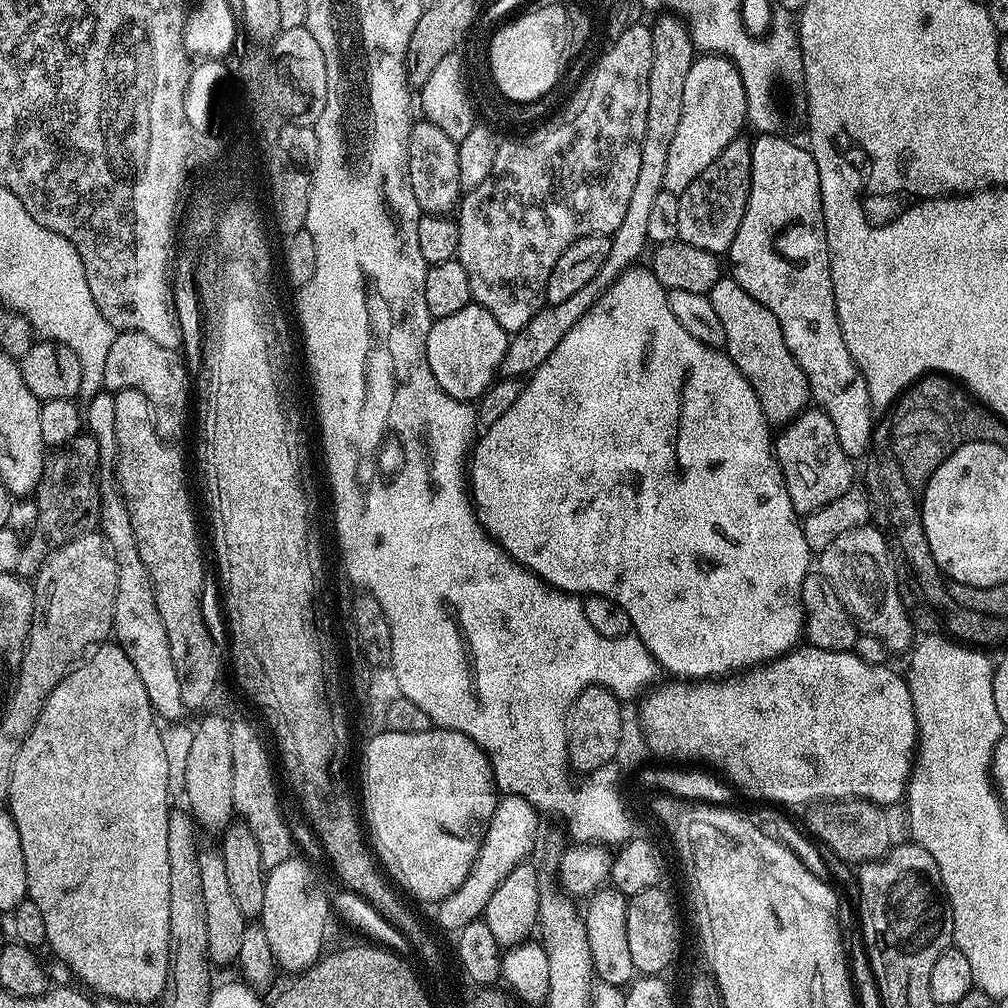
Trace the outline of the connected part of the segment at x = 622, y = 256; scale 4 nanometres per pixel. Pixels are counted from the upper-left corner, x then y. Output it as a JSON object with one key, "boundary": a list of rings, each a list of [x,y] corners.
{"boundary":[[[660,14],[653,20],[656,21],[651,21],[650,24],[654,46],[654,58],[650,66],[650,110],[646,110],[642,162],[638,165],[638,178],[634,181],[634,191],[630,194],[626,214],[622,217],[618,230],[612,232],[610,255],[606,257],[606,262],[602,262],[602,270],[598,270],[598,274],[594,274],[594,278],[590,278],[586,286],[581,286],[578,294],[566,298],[566,302],[541,308],[538,314],[534,314],[534,318],[530,318],[530,322],[526,322],[523,330],[509,339],[508,349],[500,367],[504,376],[524,378],[535,372],[538,366],[542,366],[542,362],[546,362],[546,358],[554,354],[554,346],[558,346],[558,342],[562,342],[562,338],[566,338],[566,334],[570,334],[570,330],[578,326],[580,319],[596,305],[602,294],[606,294],[606,290],[615,280],[639,261],[636,259],[643,254],[644,247],[649,247],[650,209],[658,194],[664,191],[666,157],[670,154],[670,142],[674,142],[678,121],[682,118],[682,93],[686,90],[686,77],[690,75],[690,66],[698,55],[697,48],[692,44],[692,31],[679,15]]]}

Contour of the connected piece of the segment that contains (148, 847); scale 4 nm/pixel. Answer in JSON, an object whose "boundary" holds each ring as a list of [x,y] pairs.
{"boundary":[[[104,642],[93,647],[90,655],[81,659],[46,698],[42,714],[38,714],[38,722],[34,722],[26,742],[22,742],[22,750],[18,750],[18,758],[14,758],[6,805],[7,811],[14,818],[14,826],[18,826],[18,838],[22,838],[22,858],[26,858],[27,899],[38,906],[46,921],[47,947],[52,947],[55,959],[66,965],[73,977],[81,976],[94,991],[100,992],[96,994],[109,1000],[121,1000],[129,1006],[154,1003],[160,995],[165,995],[170,984],[170,858],[166,854],[166,830],[170,815],[168,748],[160,737],[159,726],[158,717],[150,706],[150,698],[146,698],[146,686],[142,686],[142,678],[138,678],[134,662],[126,658],[126,650],[122,650],[115,642]]]}

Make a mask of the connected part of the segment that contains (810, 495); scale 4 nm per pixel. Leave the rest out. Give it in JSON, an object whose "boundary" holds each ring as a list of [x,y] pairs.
{"boundary":[[[812,406],[789,420],[775,433],[776,461],[786,482],[790,502],[798,514],[807,514],[834,502],[853,487],[853,461],[838,446],[838,434],[834,434],[834,422],[819,407]]]}

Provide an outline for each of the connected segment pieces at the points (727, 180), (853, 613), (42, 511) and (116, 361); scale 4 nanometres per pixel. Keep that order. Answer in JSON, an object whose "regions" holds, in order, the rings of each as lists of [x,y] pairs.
{"regions":[[[[737,138],[686,186],[684,192],[679,193],[680,205],[678,206],[678,237],[685,244],[698,246],[707,252],[717,254],[727,253],[729,246],[734,242],[734,234],[738,234],[738,226],[742,226],[742,214],[746,210],[748,190],[750,188],[750,174],[752,173],[752,145],[744,138]]],[[[872,527],[855,528],[846,530],[846,534],[838,534],[838,538],[834,538],[834,542],[830,542],[830,546],[826,546],[826,550],[819,553],[818,572],[826,578],[826,582],[830,582],[830,586],[834,586],[834,594],[838,594],[842,606],[863,635],[878,638],[889,653],[907,653],[914,643],[914,629],[907,610],[902,606],[901,581],[896,580],[896,568],[892,565],[892,556],[888,553],[888,544],[884,541],[883,534]]],[[[81,434],[73,438],[69,444],[55,449],[45,459],[42,478],[34,493],[34,501],[38,508],[37,524],[27,533],[22,555],[18,561],[15,575],[21,578],[35,577],[44,559],[56,548],[74,538],[84,536],[87,532],[95,532],[100,527],[100,451],[102,445],[95,436]]],[[[117,331],[114,342],[110,346],[110,355],[106,357],[104,388],[113,393],[120,392],[123,388],[133,388],[146,394],[152,407],[152,418],[156,422],[156,432],[169,442],[179,441],[179,436],[183,434],[184,427],[188,424],[188,396],[190,400],[188,378],[190,378],[189,369],[177,349],[158,346],[158,342],[154,342],[154,338],[146,338],[146,334],[141,332]]]]}

